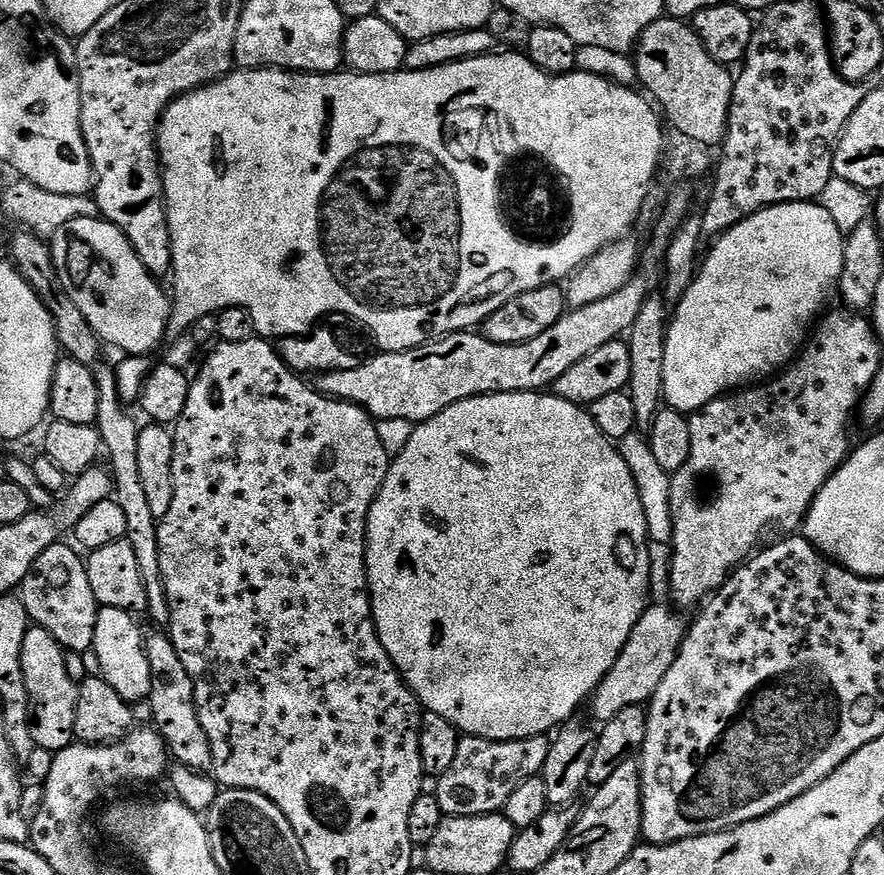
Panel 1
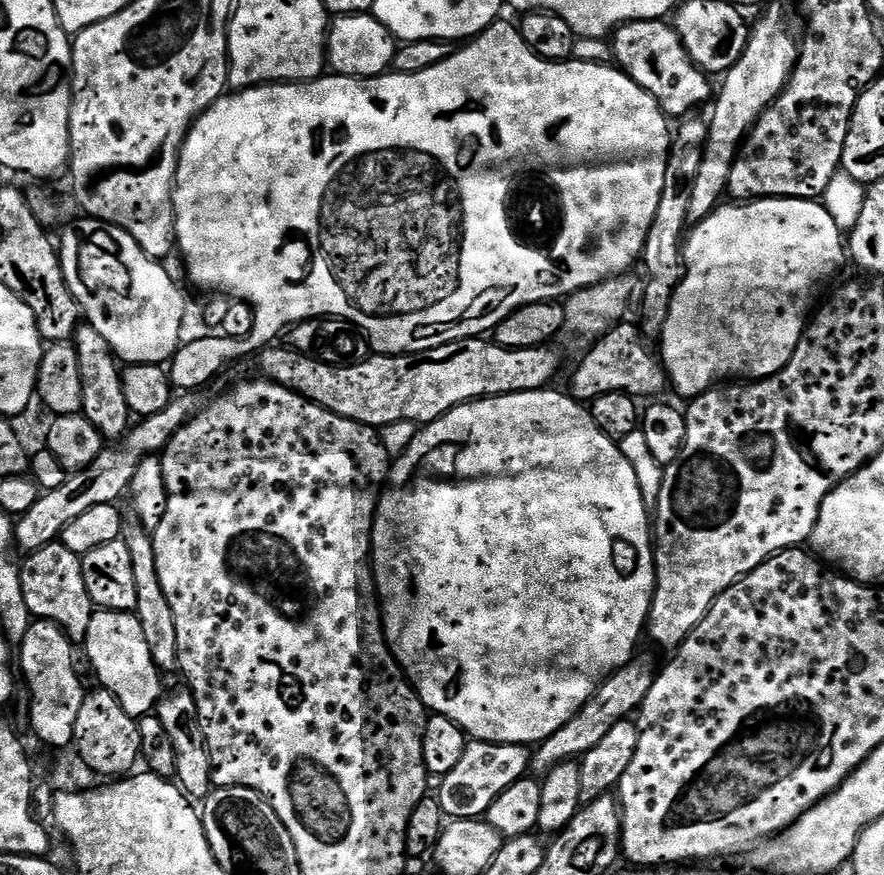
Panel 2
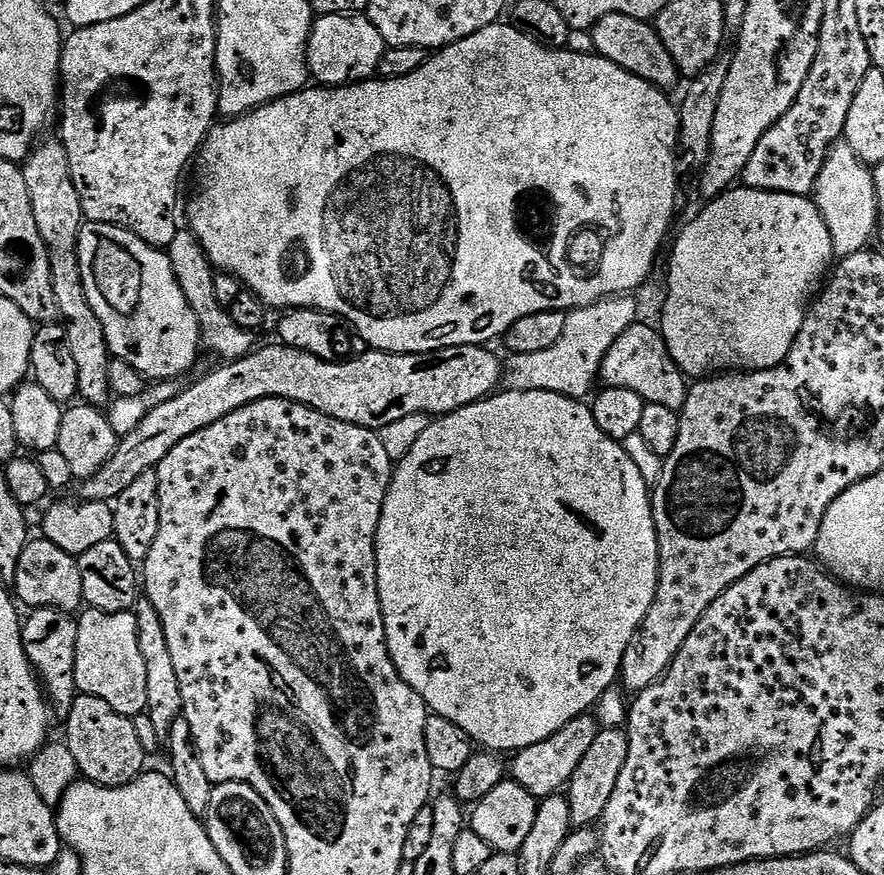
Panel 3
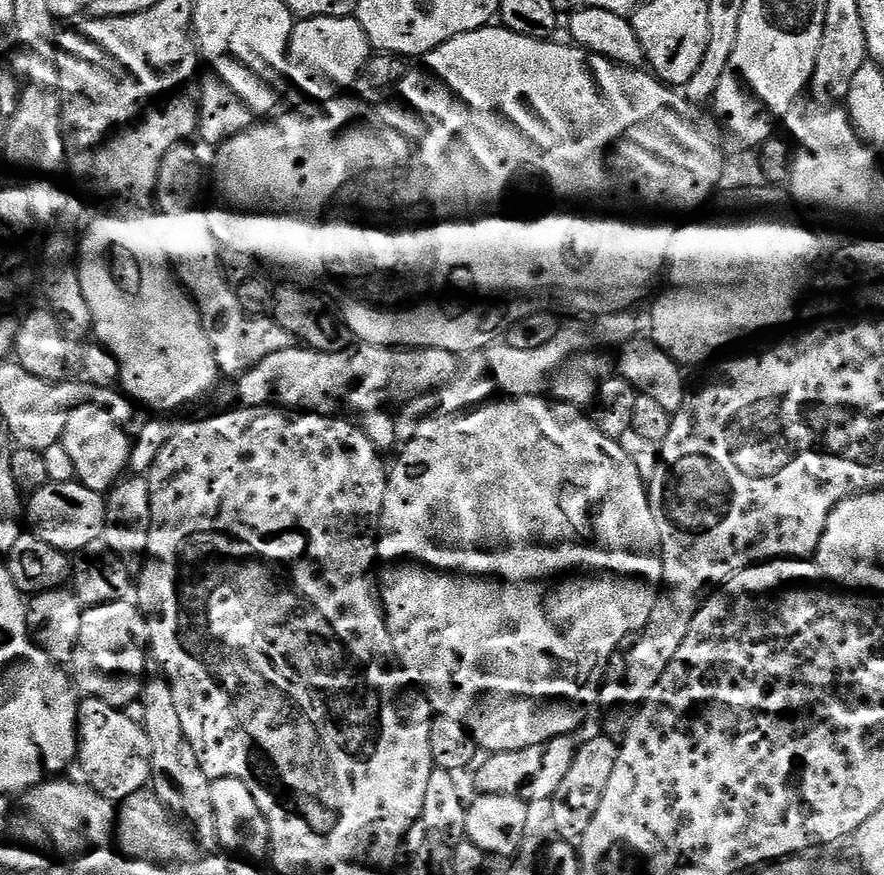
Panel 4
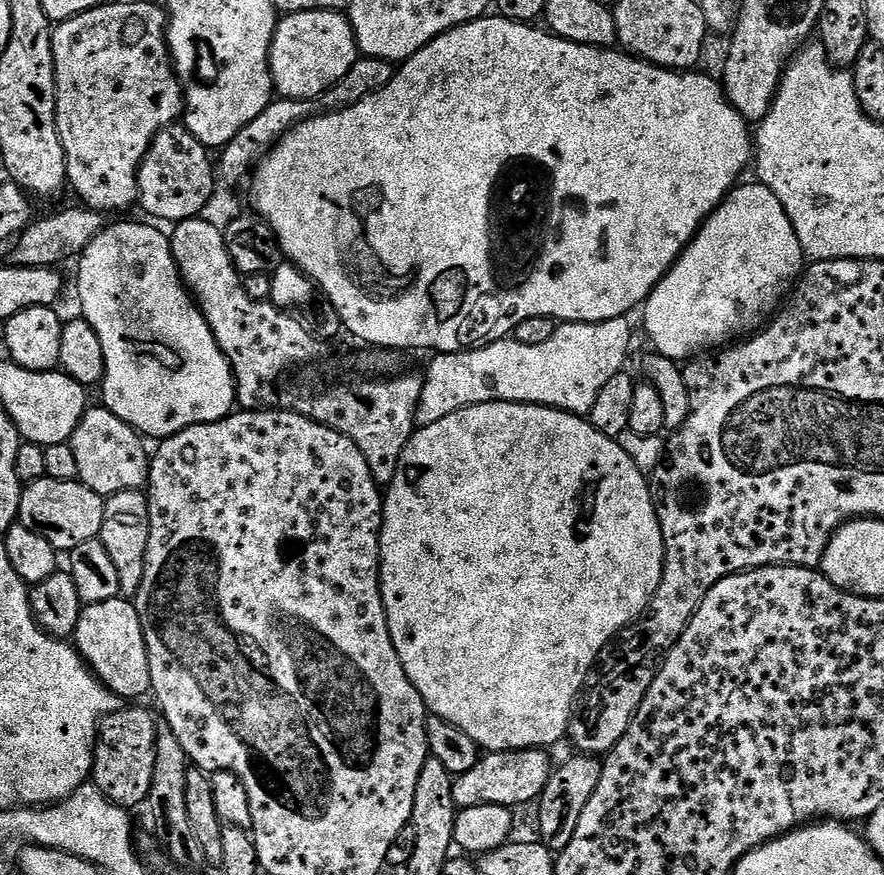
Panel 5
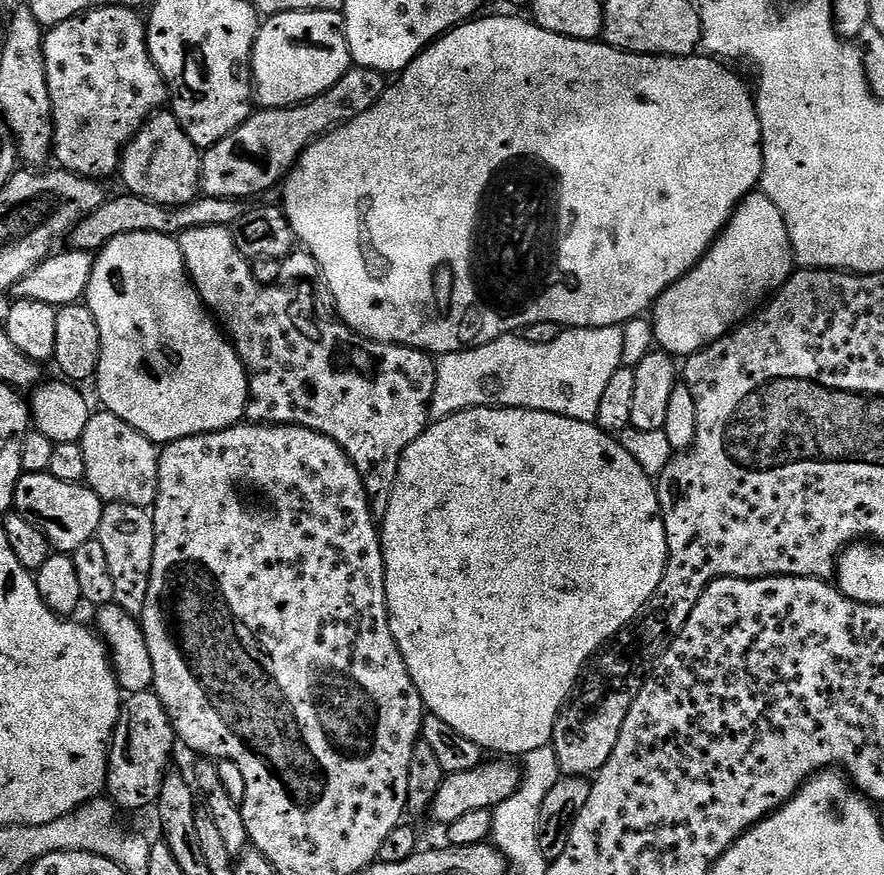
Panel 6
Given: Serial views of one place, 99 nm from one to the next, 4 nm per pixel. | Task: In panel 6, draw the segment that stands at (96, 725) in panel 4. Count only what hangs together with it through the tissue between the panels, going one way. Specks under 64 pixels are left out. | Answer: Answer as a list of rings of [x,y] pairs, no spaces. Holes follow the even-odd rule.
[[[155,691],[129,695],[120,709],[112,735],[112,748],[108,752],[107,799],[123,811],[124,808],[128,812],[136,812],[139,808],[151,809],[162,790],[164,777],[170,771],[168,763],[175,748],[178,748],[178,741],[172,720]]]

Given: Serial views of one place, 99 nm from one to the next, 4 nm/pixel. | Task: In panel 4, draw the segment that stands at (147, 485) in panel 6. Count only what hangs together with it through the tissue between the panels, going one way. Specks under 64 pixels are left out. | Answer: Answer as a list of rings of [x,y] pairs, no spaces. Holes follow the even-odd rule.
[[[84,404],[69,412],[59,444],[66,446],[66,455],[74,462],[76,480],[82,486],[101,494],[107,494],[120,483],[122,477],[129,471],[128,459],[132,453],[132,440],[124,432],[127,432],[125,425],[116,422],[102,405]]]

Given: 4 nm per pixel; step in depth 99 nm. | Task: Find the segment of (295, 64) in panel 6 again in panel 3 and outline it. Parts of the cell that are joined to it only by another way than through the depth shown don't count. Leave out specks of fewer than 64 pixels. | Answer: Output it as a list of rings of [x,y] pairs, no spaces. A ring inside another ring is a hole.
[[[317,15],[308,39],[308,71],[317,85],[329,88],[343,88],[353,82],[370,80],[380,71],[385,47],[382,34],[378,34],[367,15]]]

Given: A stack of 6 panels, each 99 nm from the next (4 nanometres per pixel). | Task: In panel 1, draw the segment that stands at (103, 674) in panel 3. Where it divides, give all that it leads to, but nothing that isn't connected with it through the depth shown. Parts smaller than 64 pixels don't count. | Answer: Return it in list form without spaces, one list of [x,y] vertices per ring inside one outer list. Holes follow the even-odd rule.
[[[114,607],[100,608],[96,613],[93,655],[98,660],[101,679],[117,690],[119,696],[131,704],[145,701],[152,690],[148,655],[144,648],[144,632],[131,613]]]

